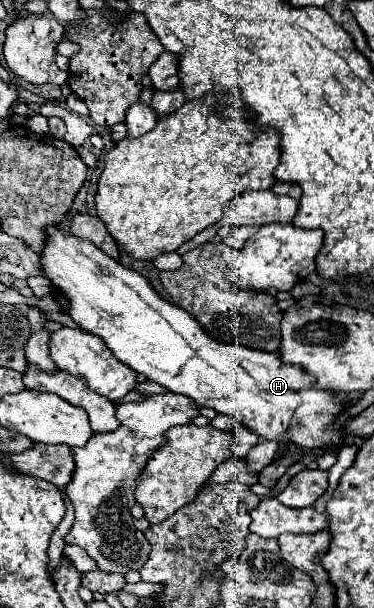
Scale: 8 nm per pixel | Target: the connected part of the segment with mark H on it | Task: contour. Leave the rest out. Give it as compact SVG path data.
M47 228L47 246L41 254L41 264L45 276L51 284L67 296L71 308L69 316L85 330L95 336L101 336L115 358L133 368L137 374L143 374L147 380L169 388L175 394L185 394L195 400L197 406L207 406L219 414L229 414L239 420L241 426L247 426L257 436L265 440L291 440L297 446L305 448L323 448L327 444L343 444L341 430L333 426L337 414L347 406L345 396L335 392L325 392L313 388L311 376L307 376L299 366L281 364L277 354L259 352L251 348L241 348L237 344L221 344L207 336L199 322L191 318L183 308L159 298L151 284L137 272L121 266L117 260L99 252L89 240L77 238L63 232L61 228Z

